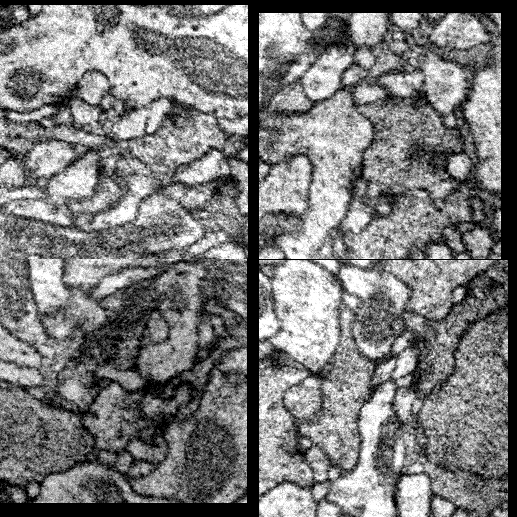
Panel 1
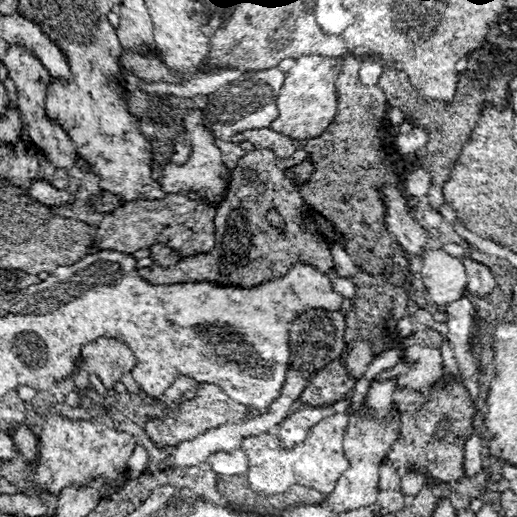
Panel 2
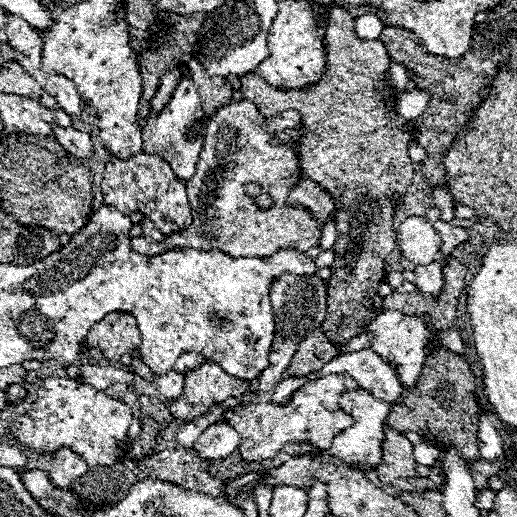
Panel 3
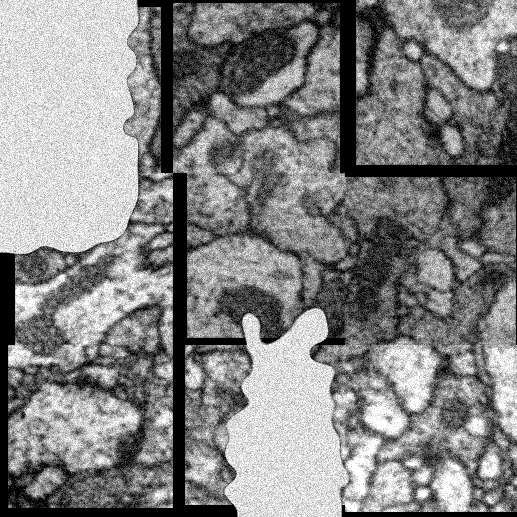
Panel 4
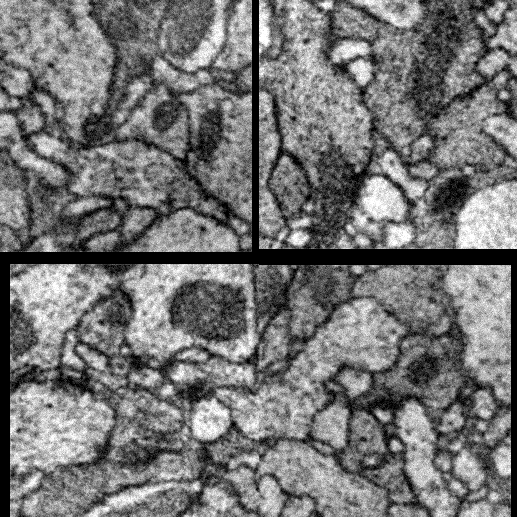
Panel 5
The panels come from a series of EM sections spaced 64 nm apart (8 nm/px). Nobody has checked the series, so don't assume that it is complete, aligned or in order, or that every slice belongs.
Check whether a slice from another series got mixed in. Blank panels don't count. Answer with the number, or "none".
none

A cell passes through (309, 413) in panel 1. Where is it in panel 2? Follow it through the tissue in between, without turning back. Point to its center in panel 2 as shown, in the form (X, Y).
(302, 173)

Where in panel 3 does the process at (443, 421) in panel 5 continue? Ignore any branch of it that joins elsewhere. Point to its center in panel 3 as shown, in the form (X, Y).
(489, 438)

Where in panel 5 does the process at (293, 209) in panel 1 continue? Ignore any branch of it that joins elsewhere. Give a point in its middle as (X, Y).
(283, 408)

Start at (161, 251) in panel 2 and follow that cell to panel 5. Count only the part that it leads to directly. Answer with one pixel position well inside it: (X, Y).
(136, 221)

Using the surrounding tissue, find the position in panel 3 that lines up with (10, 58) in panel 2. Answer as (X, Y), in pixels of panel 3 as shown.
(6, 23)

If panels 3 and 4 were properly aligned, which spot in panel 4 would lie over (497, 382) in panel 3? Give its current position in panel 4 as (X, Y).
(508, 407)

